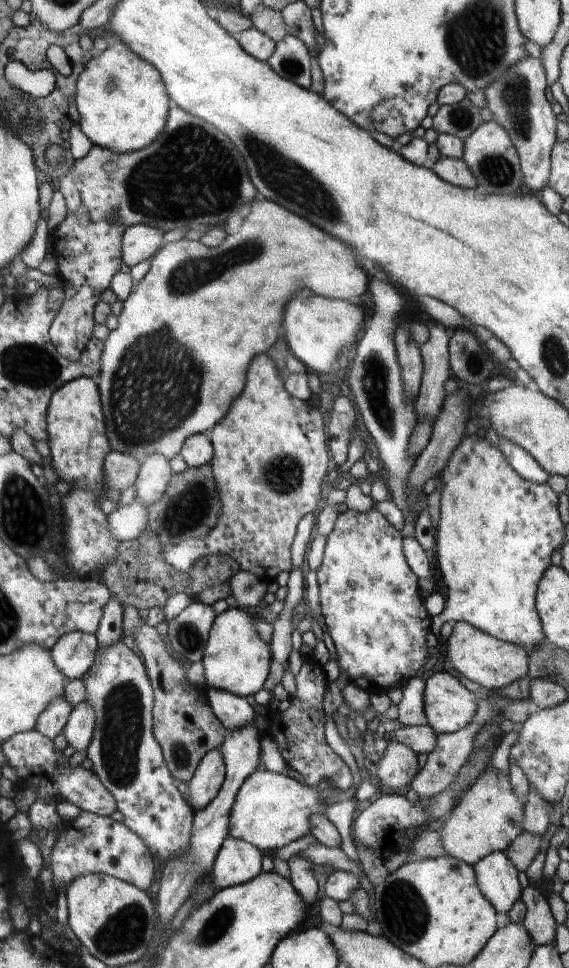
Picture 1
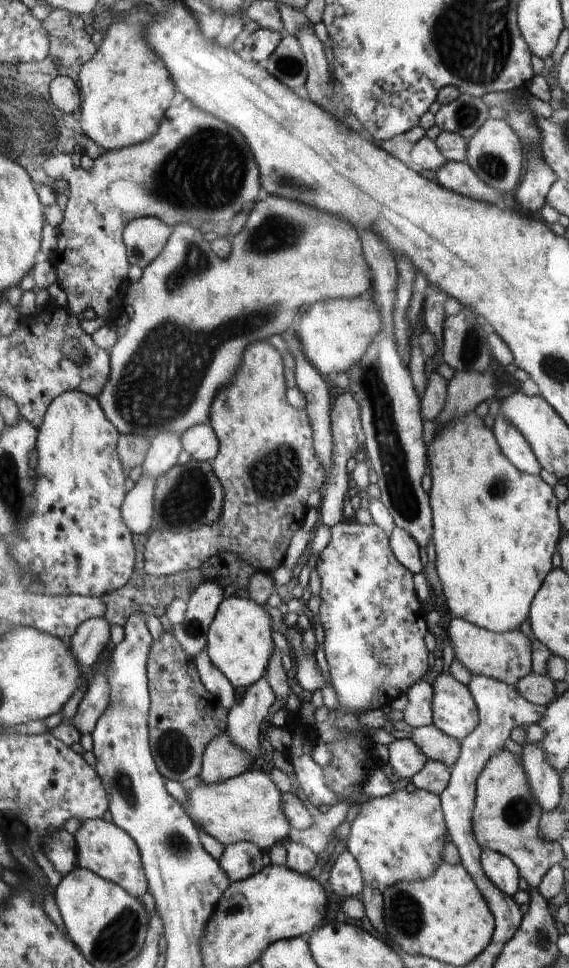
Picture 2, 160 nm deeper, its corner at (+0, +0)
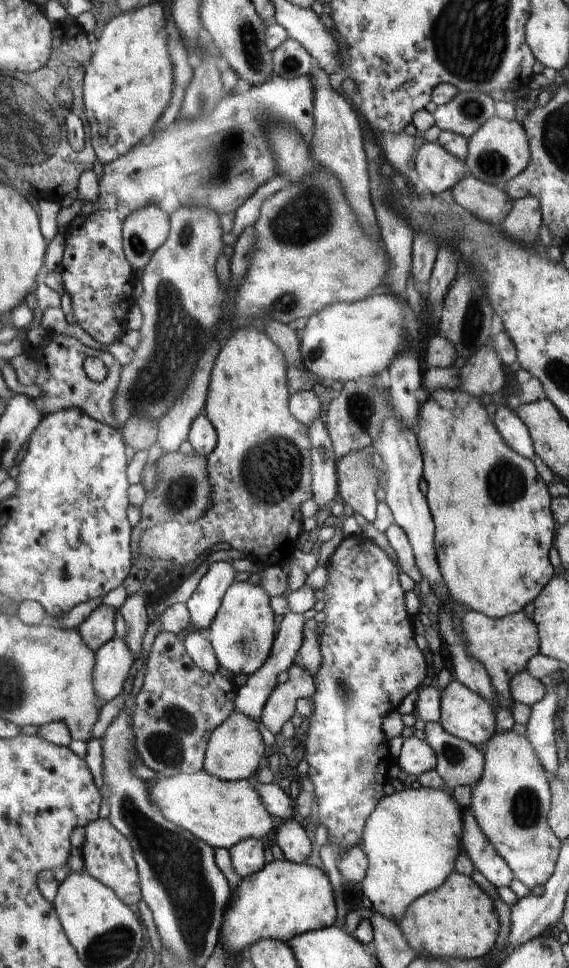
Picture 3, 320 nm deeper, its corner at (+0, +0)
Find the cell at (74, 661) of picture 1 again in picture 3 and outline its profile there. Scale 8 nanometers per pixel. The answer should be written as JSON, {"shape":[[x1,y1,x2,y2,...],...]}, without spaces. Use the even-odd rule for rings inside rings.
{"shape":[[102,603,77,630,94,652,115,637,114,618,118,610]]}

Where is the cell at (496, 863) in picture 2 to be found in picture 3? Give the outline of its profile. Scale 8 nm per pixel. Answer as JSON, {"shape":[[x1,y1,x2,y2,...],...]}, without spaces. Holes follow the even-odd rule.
{"shape":[[465,809,466,834,462,843,467,856,476,869,494,887,508,887,514,881,513,870,494,848,489,838,482,833,472,812]]}

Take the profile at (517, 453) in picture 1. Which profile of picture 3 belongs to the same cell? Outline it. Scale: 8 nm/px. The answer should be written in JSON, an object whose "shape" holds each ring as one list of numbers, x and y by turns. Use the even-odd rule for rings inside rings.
{"shape":[[507,401,496,410,494,425,497,426,498,433,514,452,518,452,526,460,536,459,536,446,533,445,529,429,516,412,509,408]]}

